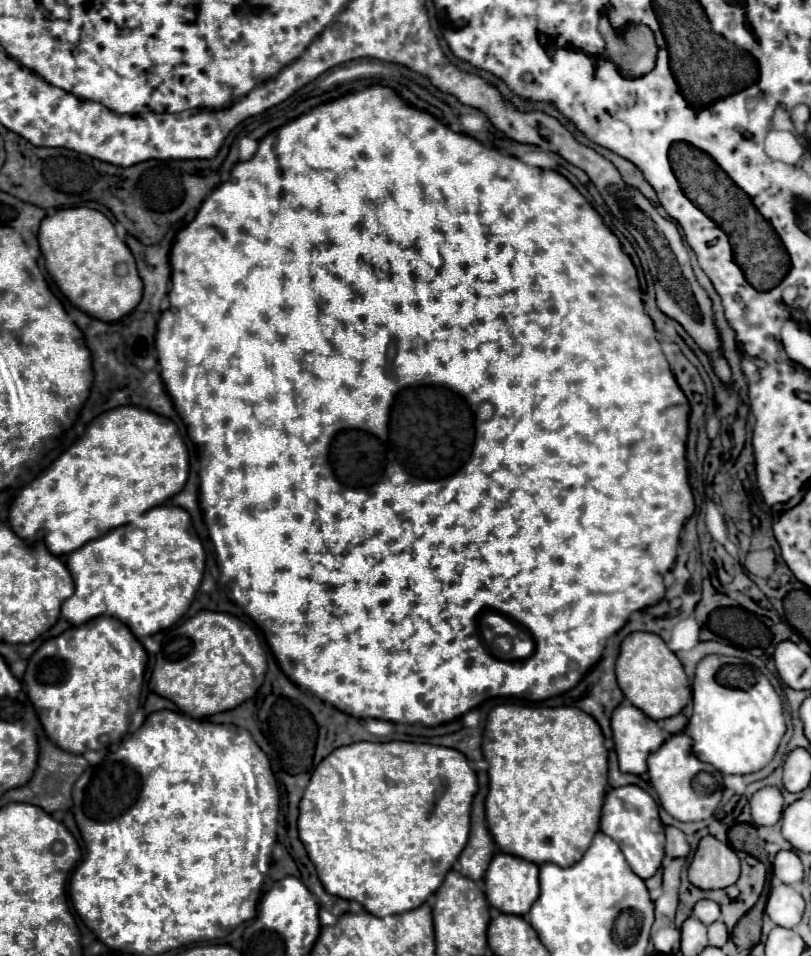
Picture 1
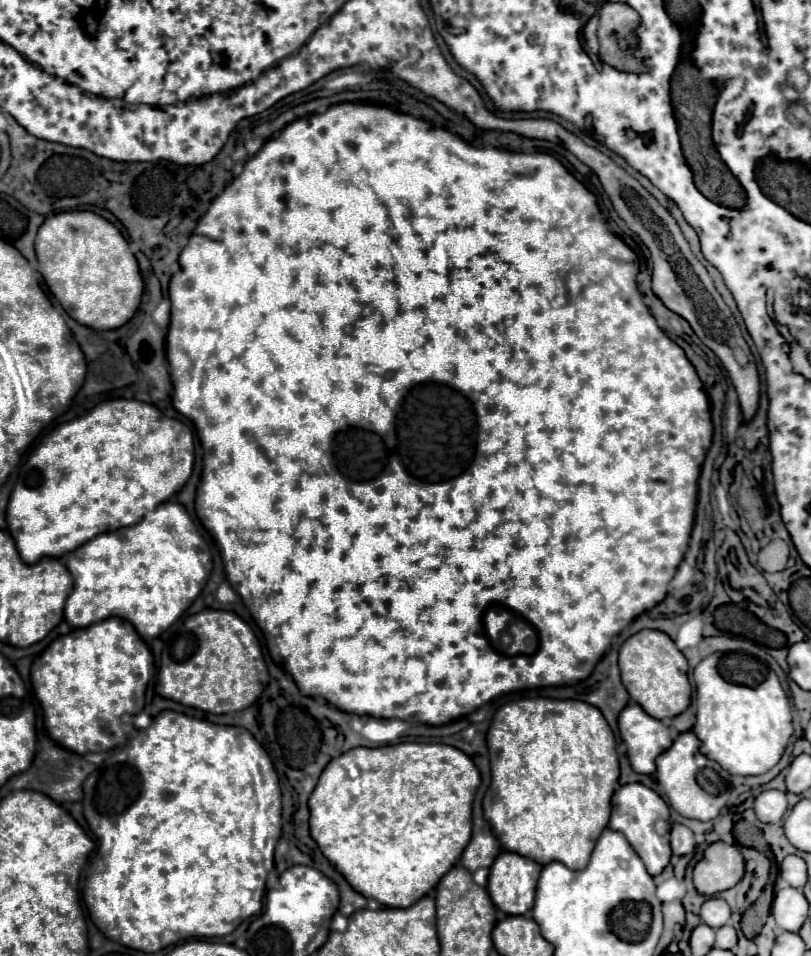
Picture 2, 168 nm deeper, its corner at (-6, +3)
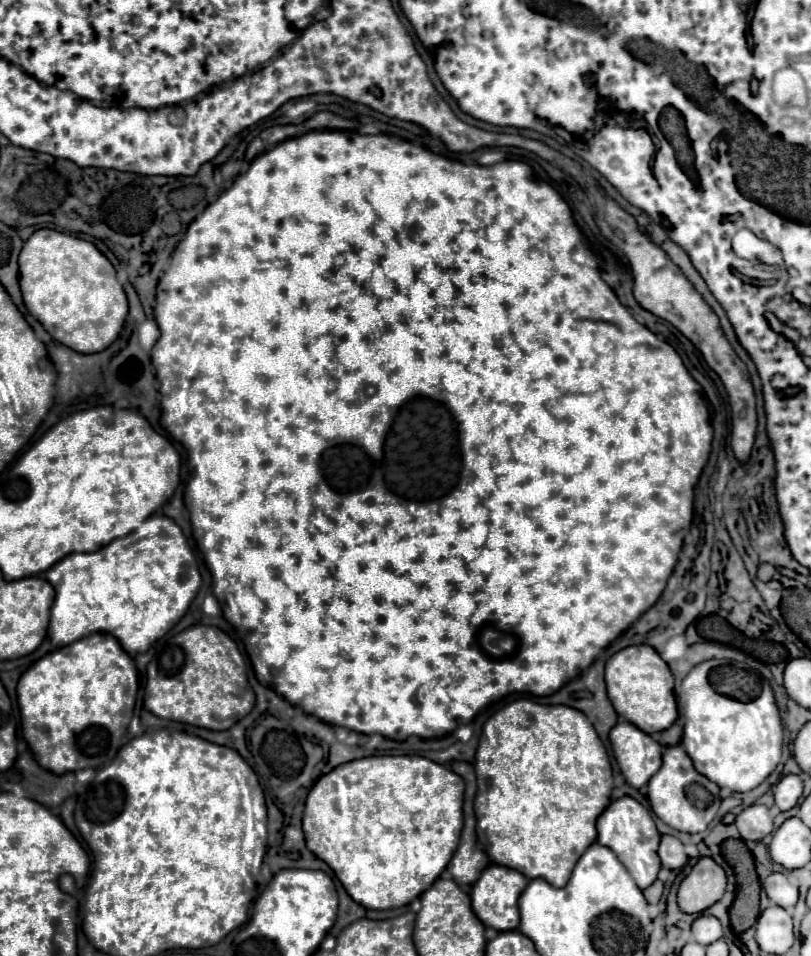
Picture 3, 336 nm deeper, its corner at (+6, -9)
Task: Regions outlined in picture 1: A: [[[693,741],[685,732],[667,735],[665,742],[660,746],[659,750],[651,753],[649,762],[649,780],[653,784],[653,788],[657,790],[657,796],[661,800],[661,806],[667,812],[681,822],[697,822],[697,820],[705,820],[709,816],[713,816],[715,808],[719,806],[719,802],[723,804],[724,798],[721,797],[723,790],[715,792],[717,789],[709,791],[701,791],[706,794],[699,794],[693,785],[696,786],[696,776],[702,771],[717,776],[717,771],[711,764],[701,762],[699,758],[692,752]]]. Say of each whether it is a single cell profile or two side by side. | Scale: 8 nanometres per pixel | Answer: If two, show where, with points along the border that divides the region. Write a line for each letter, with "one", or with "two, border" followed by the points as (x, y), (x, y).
A: one

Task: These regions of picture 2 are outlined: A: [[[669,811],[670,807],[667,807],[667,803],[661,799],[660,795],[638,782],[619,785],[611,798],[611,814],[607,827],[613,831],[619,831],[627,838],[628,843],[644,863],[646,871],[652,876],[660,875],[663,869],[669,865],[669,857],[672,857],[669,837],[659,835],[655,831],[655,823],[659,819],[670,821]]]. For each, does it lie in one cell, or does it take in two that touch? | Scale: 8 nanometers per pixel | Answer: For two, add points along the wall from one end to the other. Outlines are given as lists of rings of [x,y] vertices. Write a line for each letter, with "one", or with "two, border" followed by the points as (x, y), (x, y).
A: one

